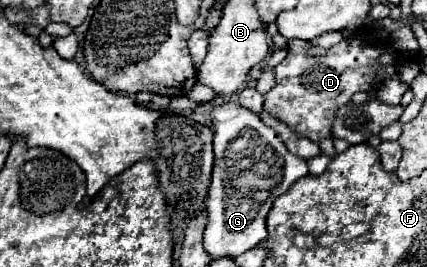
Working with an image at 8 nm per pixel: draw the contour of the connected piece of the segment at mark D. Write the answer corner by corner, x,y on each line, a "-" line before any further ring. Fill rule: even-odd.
361,37
343,39
339,45
331,47
325,57
307,55
309,47
311,45
301,39
289,41
289,53
275,67
275,87
265,95
263,107
291,129
317,143
323,137
331,137
335,111
343,103
349,103
353,93
377,91
385,79
397,73
399,55
389,45
369,45

